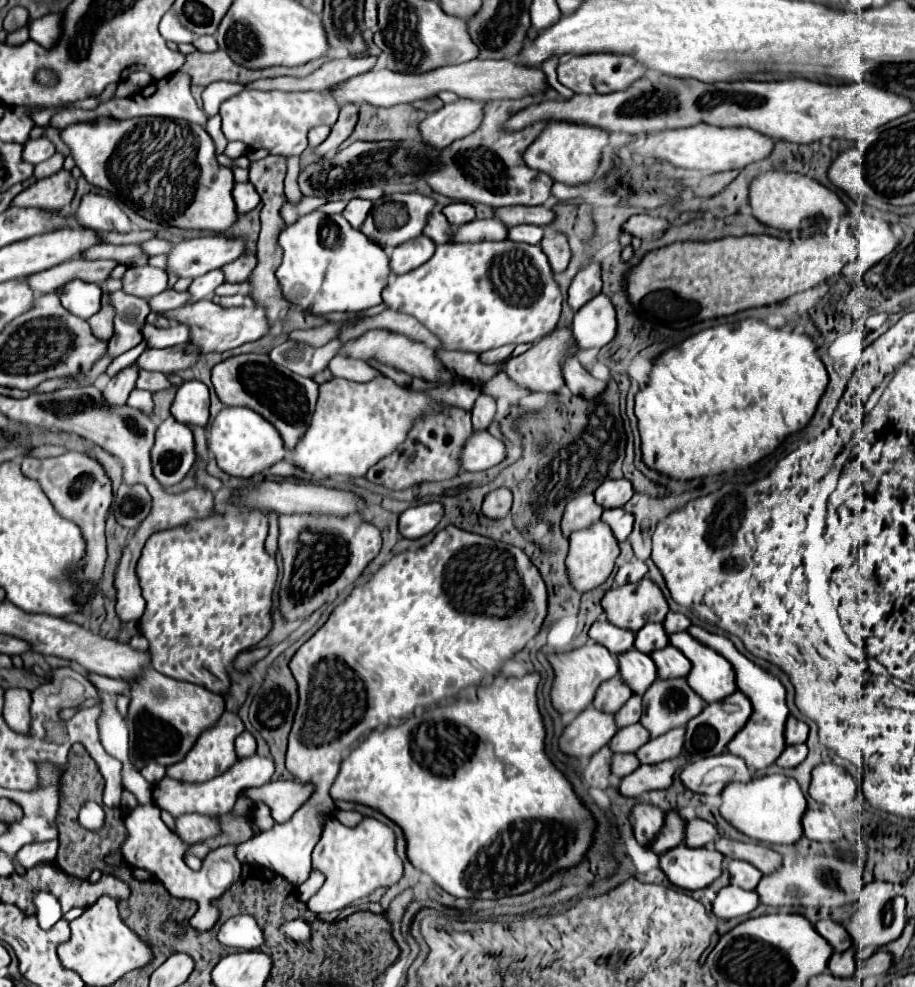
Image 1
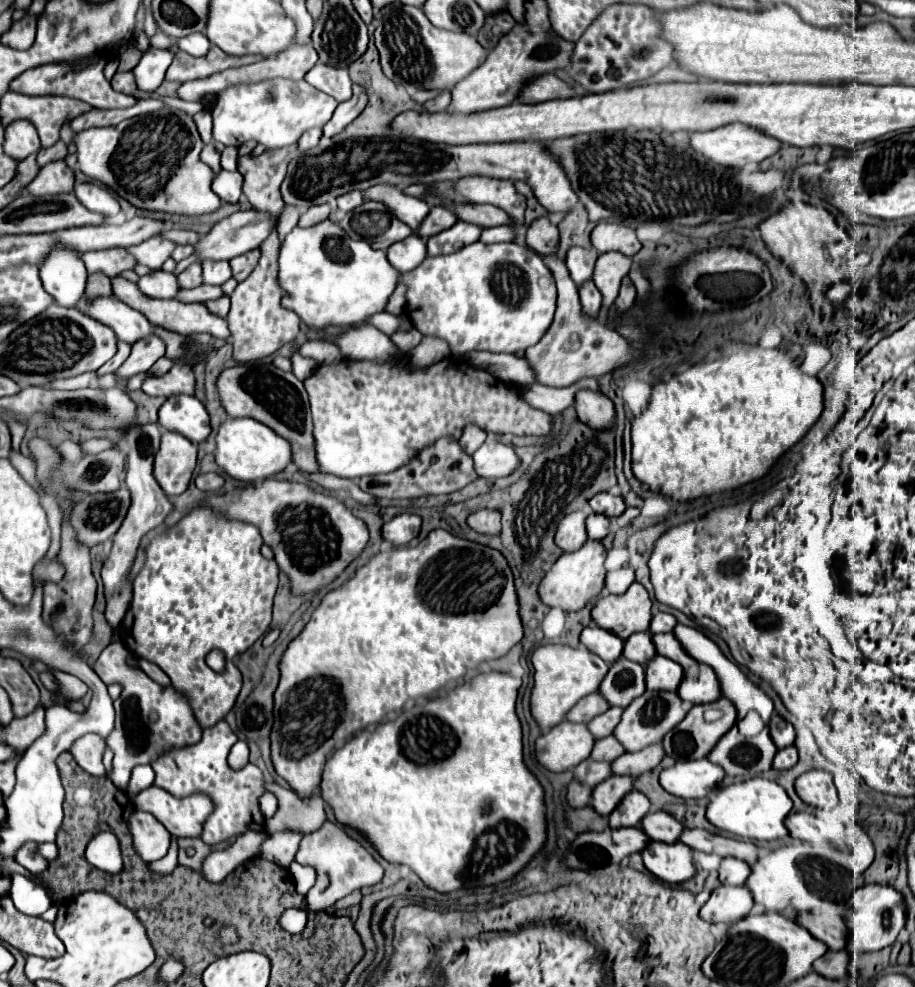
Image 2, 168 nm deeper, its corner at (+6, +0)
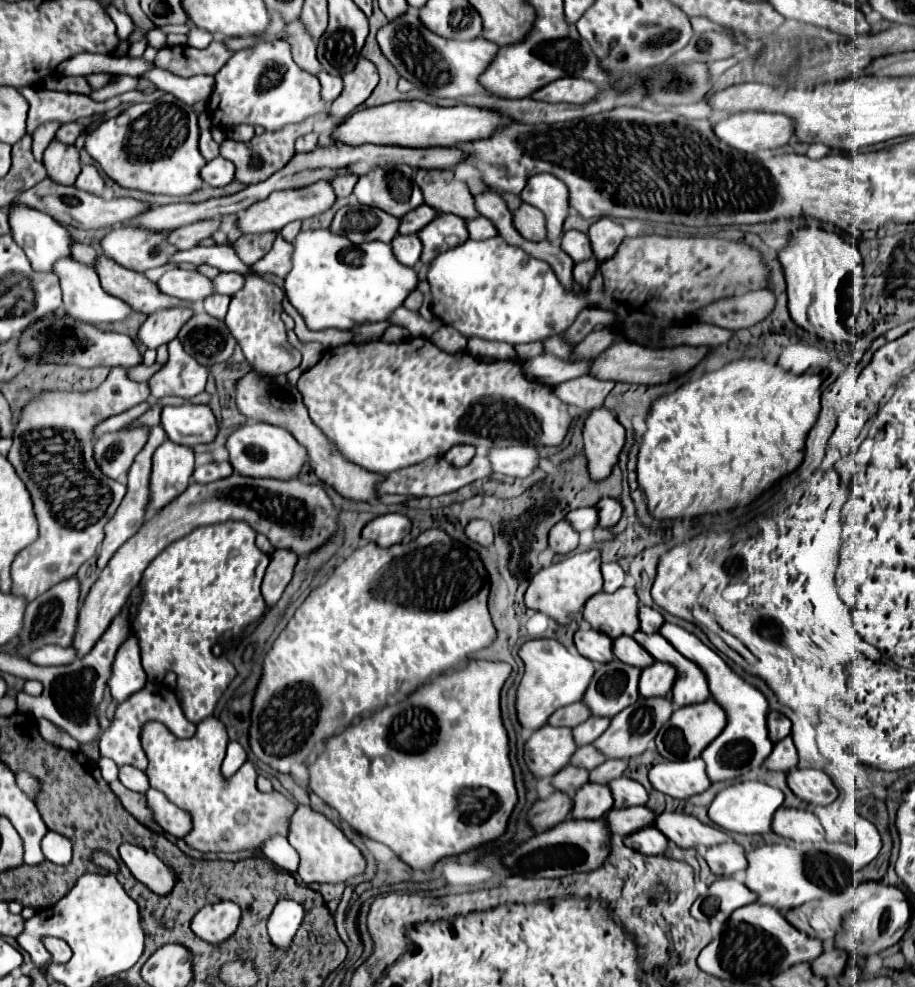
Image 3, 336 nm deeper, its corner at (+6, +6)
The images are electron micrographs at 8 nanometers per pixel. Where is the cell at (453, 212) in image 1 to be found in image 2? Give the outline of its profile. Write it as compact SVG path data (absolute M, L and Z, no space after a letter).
M434 206L434 208L430 210L430 214L426 216L426 220L422 222L418 236L430 238L430 236L434 236L434 234L440 234L440 232L446 230L446 228L452 228L456 222L458 222L458 216L456 216L450 208Z

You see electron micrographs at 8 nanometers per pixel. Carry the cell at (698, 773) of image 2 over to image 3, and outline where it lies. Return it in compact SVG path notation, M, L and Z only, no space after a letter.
M702 758L660 762L648 772L648 778L654 790L678 800L702 794L710 786Z

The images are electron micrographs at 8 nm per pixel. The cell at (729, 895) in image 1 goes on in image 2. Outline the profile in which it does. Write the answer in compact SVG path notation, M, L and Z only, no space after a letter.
M718 886L710 900L700 910L700 916L706 922L724 922L734 924L740 918L744 918L754 906L752 894L746 886Z

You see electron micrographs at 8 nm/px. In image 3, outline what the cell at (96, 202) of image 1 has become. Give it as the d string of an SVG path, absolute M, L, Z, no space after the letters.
M86 164L86 166L82 166L82 172L80 172L80 176L76 178L74 186L80 188L80 190L86 190L86 192L90 192L90 194L98 194L98 196L100 196L100 194L102 194L102 188L104 188L104 180L102 180L102 176L98 174L96 166Z

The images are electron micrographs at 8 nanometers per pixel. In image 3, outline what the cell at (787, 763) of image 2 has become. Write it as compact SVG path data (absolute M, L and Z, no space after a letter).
M792 736L776 742L772 754L764 760L764 766L768 770L780 770L780 772L788 772L788 770L796 768L796 764L798 764L798 752L792 742Z

